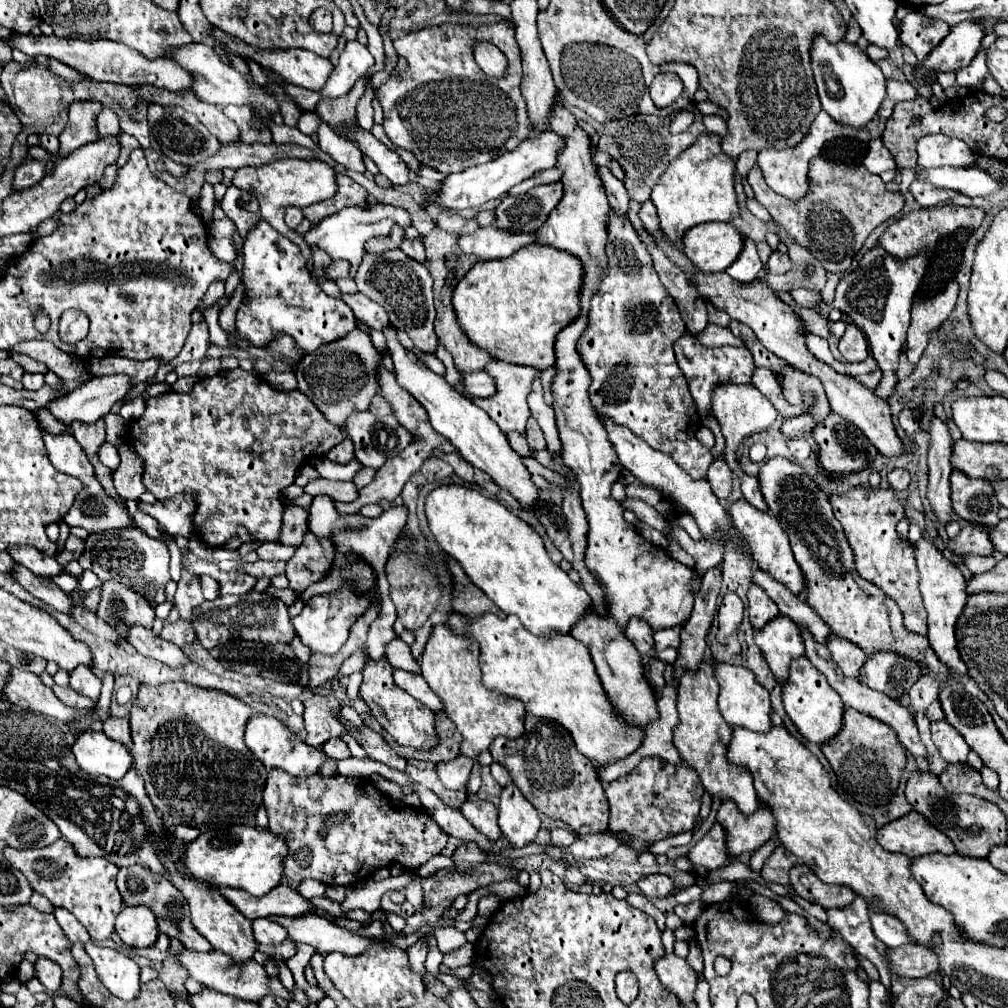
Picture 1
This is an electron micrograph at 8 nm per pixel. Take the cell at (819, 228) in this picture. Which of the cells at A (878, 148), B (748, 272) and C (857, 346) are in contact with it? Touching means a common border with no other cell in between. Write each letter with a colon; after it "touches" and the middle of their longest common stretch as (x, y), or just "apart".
A: touches (868, 170)
B: apart
C: apart

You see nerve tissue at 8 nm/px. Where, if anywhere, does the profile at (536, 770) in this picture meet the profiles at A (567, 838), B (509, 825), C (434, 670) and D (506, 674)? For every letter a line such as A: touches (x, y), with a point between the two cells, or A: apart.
A: touches (573, 831)
B: touches (525, 798)
C: touches (509, 737)
D: touches (568, 733)

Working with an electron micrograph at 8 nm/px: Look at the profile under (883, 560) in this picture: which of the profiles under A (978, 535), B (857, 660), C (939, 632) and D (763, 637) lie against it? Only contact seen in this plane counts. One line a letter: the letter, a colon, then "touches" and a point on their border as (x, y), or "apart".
A: apart
B: apart
C: touches (919, 589)
D: apart

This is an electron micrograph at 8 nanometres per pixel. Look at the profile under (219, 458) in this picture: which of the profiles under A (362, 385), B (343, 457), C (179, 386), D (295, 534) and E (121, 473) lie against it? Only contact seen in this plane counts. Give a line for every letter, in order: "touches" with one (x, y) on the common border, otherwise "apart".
A: touches (319, 409)
B: touches (335, 445)
C: touches (188, 390)
D: touches (281, 524)
E: touches (142, 461)

